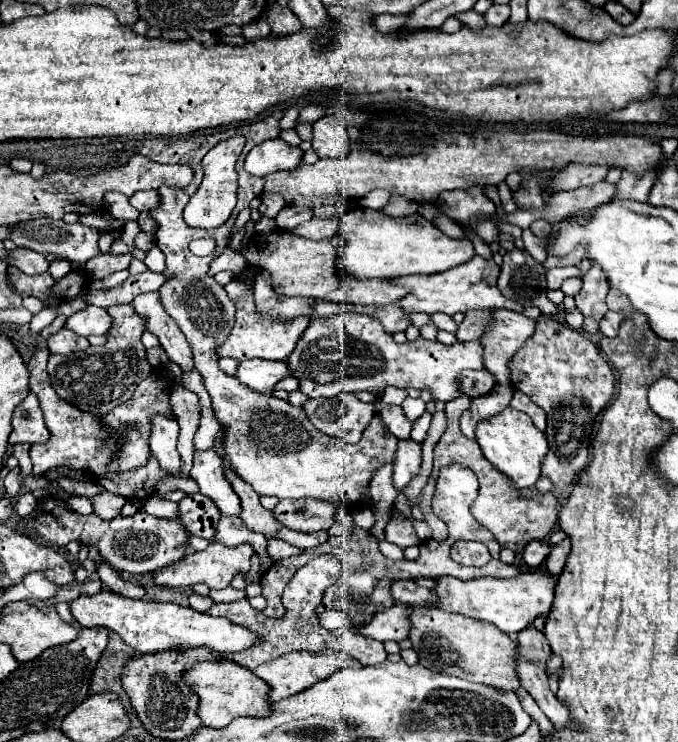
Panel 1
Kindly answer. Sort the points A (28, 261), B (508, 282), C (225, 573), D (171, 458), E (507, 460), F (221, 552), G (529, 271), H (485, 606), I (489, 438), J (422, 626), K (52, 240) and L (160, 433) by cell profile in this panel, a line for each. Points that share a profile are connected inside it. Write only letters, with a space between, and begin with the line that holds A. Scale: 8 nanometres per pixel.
A
B G
C F
D L
E I
H
J
K

